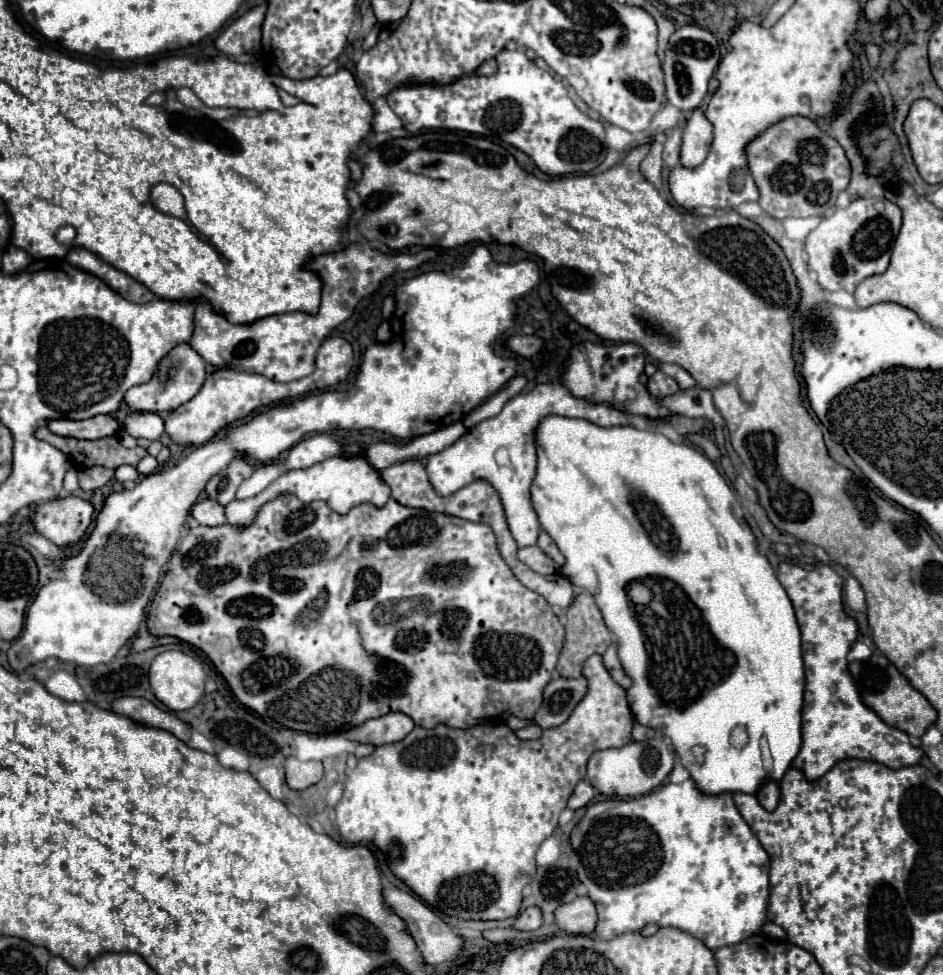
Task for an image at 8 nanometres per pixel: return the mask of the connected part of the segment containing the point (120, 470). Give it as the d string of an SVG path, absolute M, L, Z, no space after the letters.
M121 465L121 467L117 467L117 471L115 471L115 479L121 481L121 483L137 481L137 477L139 477L139 473L137 473L137 469L131 467L131 465Z

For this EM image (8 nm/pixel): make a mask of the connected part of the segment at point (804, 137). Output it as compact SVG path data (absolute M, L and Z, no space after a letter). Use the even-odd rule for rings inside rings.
M799 115L769 125L761 135L749 141L745 155L749 171L759 187L759 205L775 219L825 215L825 211L837 199L837 193L847 189L851 179L851 167L841 145L833 137L823 133L815 125L815 121ZM817 183L827 183L831 189L827 205L815 205L807 201L807 193Z

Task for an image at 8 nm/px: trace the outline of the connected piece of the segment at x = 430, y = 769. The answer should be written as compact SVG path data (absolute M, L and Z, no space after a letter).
M591 655L589 661L585 661L583 675L587 679L585 697L579 701L579 705L573 709L571 717L563 725L543 731L543 735L537 741L517 739L515 733L503 723L501 725L475 725L471 729L453 729L453 727L447 727L447 725L437 725L433 729L415 727L413 733L409 733L403 741L391 743L391 745L381 745L373 751L373 755L359 759L357 767L349 773L347 781L345 781L345 793L343 793L341 801L335 805L335 823L337 823L337 829L343 837L343 841L351 843L351 845L375 845L387 857L387 863L391 865L389 869L397 879L401 879L429 907L433 907L433 909L437 909L437 911L441 911L449 917L483 919L483 921L515 917L519 913L519 907L521 907L521 891L531 881L531 877L535 875L535 859L537 869L539 869L535 851L539 849L543 839L553 835L553 831L557 827L557 821L559 821L559 813L567 807L567 799L569 799L573 787L581 779L585 779L587 759L599 749L623 747L631 741L633 715L631 715L631 709L627 705L625 689L609 677L609 671L605 669L605 665L601 665L601 655Z

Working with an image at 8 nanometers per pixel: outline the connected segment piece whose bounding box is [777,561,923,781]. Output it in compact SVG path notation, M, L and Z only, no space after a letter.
M785 561L779 563L777 577L785 587L797 615L805 663L803 745L793 761L793 767L801 769L809 781L815 781L837 761L853 757L881 761L891 769L917 765L923 757L923 749L911 745L903 731L885 725L877 713L863 703L849 673L847 653L859 635L859 627L857 621L843 609L843 577L823 563L803 569Z

